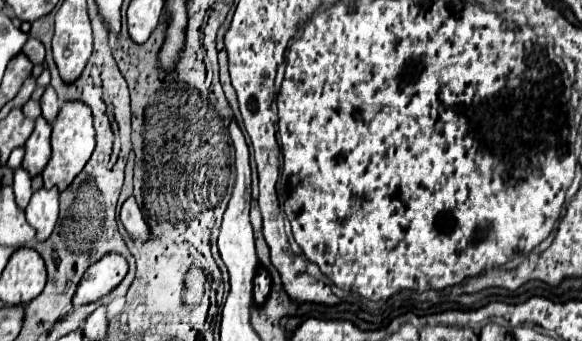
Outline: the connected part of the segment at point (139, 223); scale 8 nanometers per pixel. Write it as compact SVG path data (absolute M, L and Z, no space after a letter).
M132 195L124 201L124 205L120 209L120 221L122 221L122 225L124 225L124 229L128 231L130 237L140 239L142 243L150 239L150 235L152 235L150 225L144 217L144 211L142 211L140 203Z

